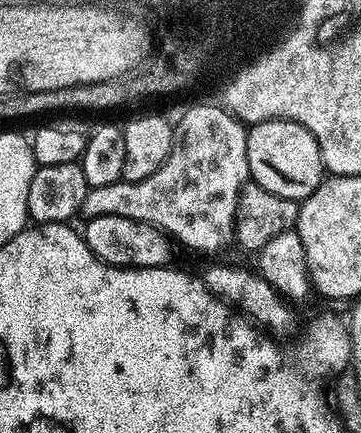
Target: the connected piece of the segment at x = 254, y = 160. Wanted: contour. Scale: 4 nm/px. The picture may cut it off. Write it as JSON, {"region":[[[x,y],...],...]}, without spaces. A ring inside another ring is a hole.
{"region":[[[267,119],[251,124],[247,132],[246,153],[251,182],[262,185],[262,189],[278,197],[297,201],[303,201],[324,182],[326,172],[318,141],[314,141],[314,137],[302,125],[289,119]]]}

